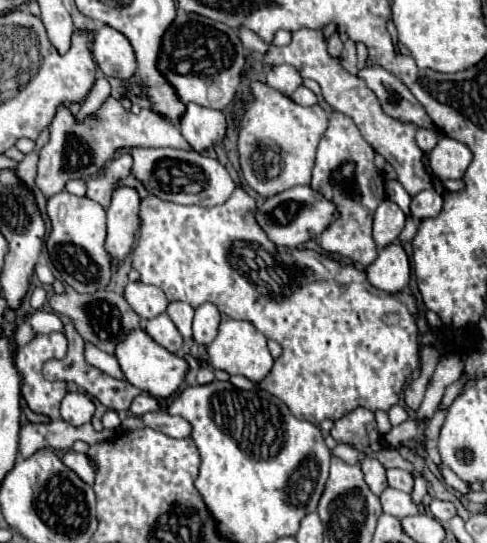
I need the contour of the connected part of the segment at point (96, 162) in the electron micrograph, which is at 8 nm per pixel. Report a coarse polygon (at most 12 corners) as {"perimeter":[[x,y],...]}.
{"perimeter":[[108,97],[76,123],[60,107],[40,151],[46,197],[98,175],[118,149],[194,151],[168,117]]}

